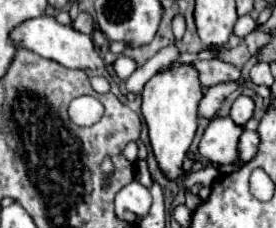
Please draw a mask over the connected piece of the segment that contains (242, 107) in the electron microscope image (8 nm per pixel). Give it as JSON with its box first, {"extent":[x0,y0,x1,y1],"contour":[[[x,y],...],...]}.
{"extent":[231,95,255,125],"contour":[[[241,95],[233,107],[231,107],[231,119],[237,123],[237,125],[245,125],[251,117],[253,117],[253,111],[255,111],[255,103],[251,97],[247,95]]]}

